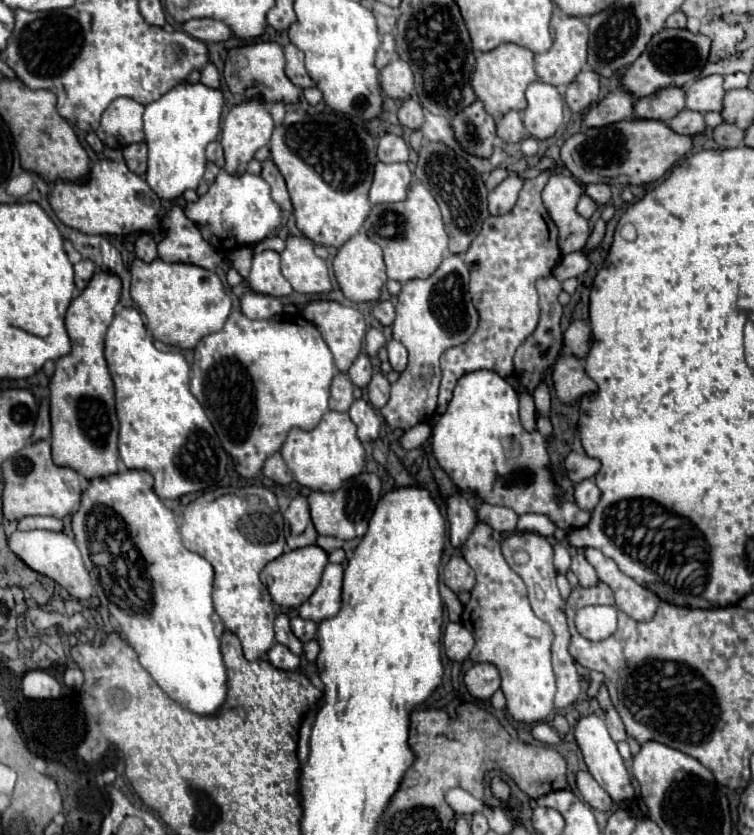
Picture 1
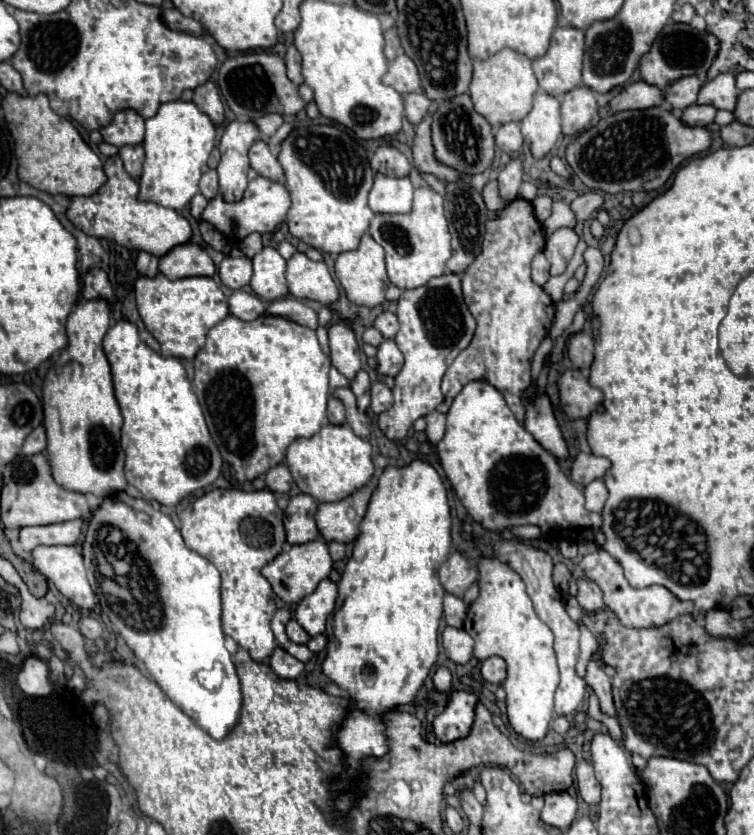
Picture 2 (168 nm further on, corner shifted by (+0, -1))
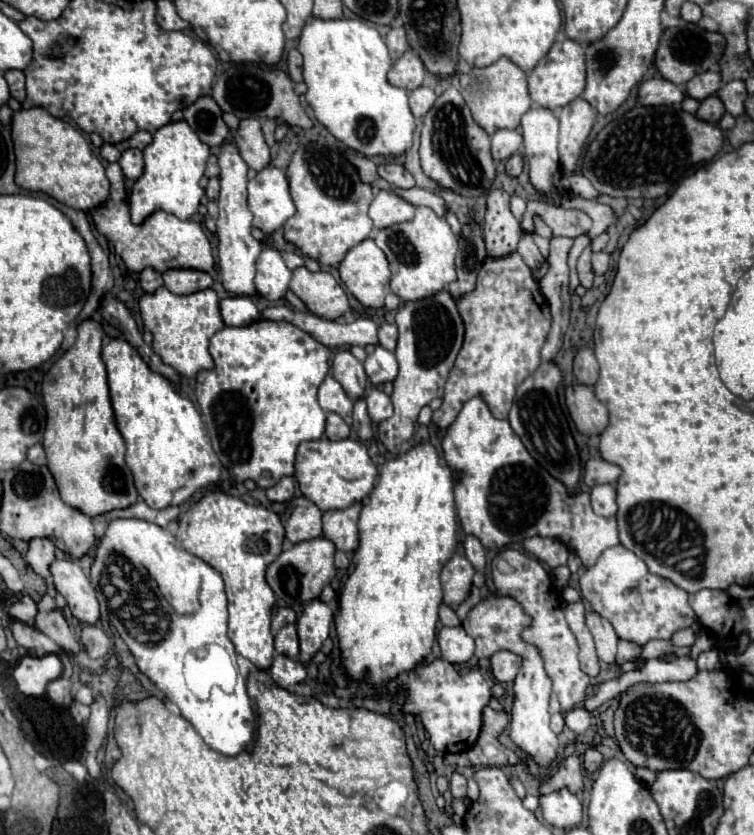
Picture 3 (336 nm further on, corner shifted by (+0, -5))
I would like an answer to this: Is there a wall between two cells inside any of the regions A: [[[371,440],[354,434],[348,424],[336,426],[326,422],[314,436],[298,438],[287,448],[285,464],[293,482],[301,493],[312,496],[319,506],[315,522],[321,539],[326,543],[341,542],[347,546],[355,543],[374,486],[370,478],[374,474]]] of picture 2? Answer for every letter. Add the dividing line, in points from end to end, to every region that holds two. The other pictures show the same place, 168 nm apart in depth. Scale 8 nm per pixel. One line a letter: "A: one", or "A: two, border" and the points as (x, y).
A: two, border (370, 484), (357, 488), (342, 499), (319, 503)

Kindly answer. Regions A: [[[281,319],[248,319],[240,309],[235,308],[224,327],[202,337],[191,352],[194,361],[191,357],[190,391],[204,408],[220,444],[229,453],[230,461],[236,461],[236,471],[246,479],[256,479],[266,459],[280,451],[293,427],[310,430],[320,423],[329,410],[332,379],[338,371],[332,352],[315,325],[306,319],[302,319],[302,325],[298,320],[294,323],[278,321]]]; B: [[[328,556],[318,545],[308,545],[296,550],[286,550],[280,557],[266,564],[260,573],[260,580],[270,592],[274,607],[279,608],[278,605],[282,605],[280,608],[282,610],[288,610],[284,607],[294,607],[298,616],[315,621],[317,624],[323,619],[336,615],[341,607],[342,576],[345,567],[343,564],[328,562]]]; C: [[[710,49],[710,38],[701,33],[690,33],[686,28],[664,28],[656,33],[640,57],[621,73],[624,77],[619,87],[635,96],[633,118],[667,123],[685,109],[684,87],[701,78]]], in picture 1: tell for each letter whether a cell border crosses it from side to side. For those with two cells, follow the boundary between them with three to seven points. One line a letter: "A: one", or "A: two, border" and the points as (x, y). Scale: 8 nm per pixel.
A: one
B: two, border (329, 562), (325, 565), (317, 586), (297, 610)
C: two, border (683, 88), (670, 85), (652, 94), (635, 99)

